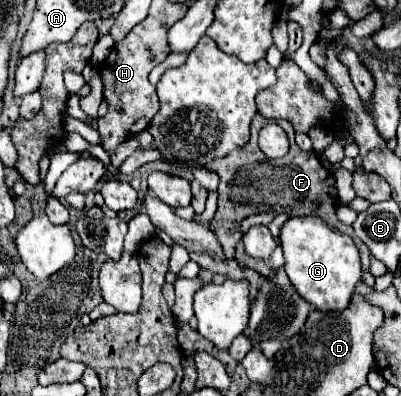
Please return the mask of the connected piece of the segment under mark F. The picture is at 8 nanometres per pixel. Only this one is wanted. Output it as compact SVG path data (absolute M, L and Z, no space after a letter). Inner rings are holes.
M259 113L253 117L253 123L251 123L251 139L245 147L239 147L237 151L229 153L227 157L223 159L213 159L211 163L207 163L209 169L217 171L219 177L221 177L221 183L219 183L219 203L217 203L217 213L215 217L209 221L209 229L217 235L223 251L225 251L225 257L227 259L233 259L235 255L235 245L237 241L243 237L241 233L241 221L245 217L249 217L251 213L255 213L259 207L259 203L263 203L263 211L267 209L273 209L277 213L291 213L291 207L295 205L295 215L311 215L313 213L313 203L317 205L317 213L321 213L321 219L333 227L333 229L339 229L339 231L349 231L345 225L339 223L337 215L335 215L335 205L339 203L337 201L337 193L335 193L335 177L323 167L321 159L317 153L305 153L297 147L295 143L295 131L291 127L289 121L285 119L277 119L275 123L281 125L285 129L285 133L289 135L289 141L291 141L291 149L285 157L281 159L267 159L263 155L263 151L259 149L257 145L257 137L259 137L259 131L261 127L269 123L265 117L261 117ZM253 185L263 185L263 195L261 191L255 195L253 191Z

